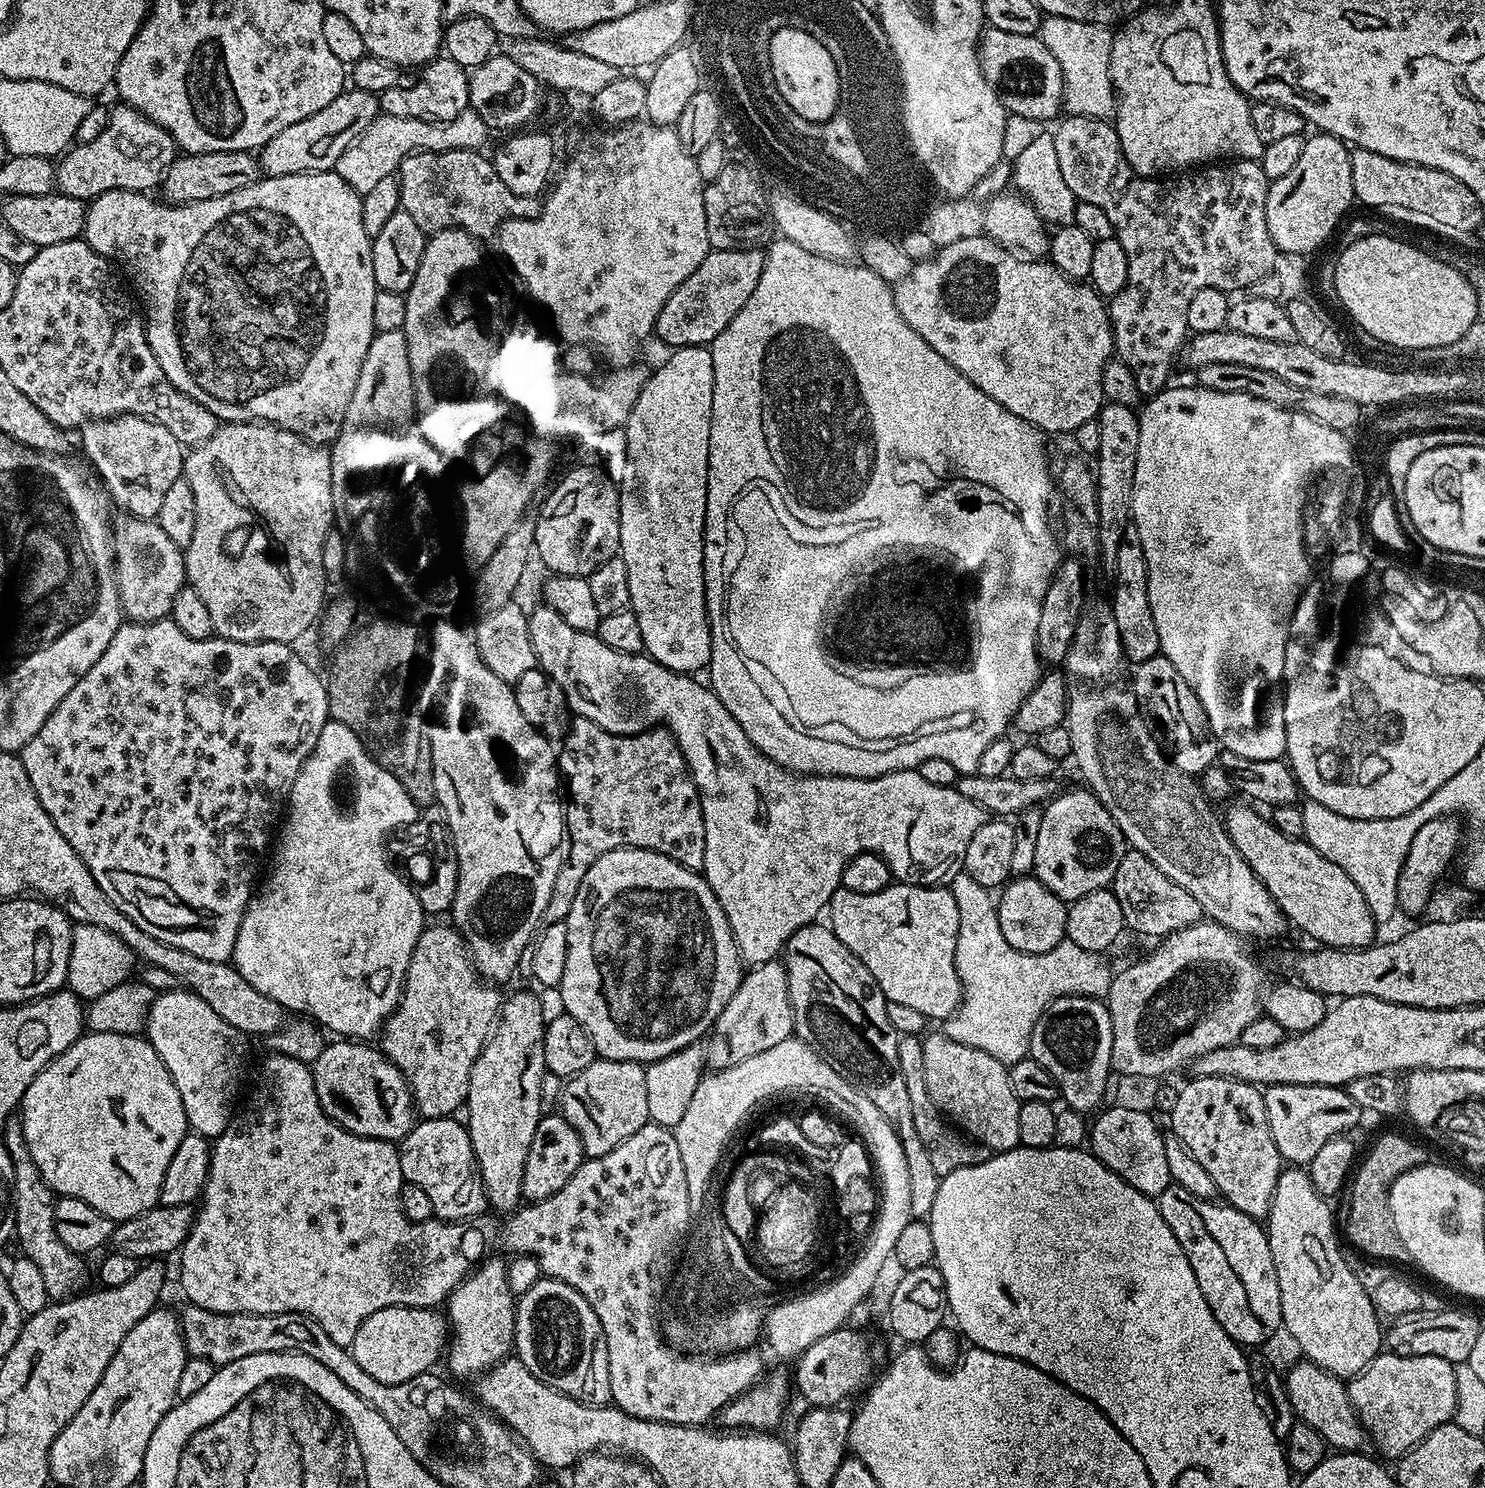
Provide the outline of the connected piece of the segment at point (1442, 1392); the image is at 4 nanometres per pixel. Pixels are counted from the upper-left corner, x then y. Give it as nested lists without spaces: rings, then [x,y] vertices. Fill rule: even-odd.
[[[1381,1351],[1357,1376],[1347,1381],[1348,1397],[1368,1431],[1368,1439],[1381,1452],[1381,1457],[1389,1456],[1392,1462],[1400,1459],[1418,1442],[1438,1426],[1449,1423],[1456,1415],[1458,1389],[1454,1387],[1456,1369],[1446,1358],[1433,1356],[1400,1356],[1396,1352]]]

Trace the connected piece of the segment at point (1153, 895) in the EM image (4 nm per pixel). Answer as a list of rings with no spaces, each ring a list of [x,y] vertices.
[[[1135,850],[1125,851],[1122,862],[1118,862],[1110,890],[1118,898],[1118,906],[1122,906],[1125,925],[1144,936],[1163,938],[1191,924],[1201,923],[1204,916],[1202,906],[1198,906],[1198,898],[1194,898],[1190,890],[1182,890],[1182,886],[1166,878],[1166,874],[1146,858],[1146,854]]]

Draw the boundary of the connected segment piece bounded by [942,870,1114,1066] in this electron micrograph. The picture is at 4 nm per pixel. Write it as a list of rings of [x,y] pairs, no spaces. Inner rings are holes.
[[[963,870],[952,877],[950,887],[958,906],[958,942],[954,946],[954,966],[958,970],[961,997],[959,1008],[943,1021],[942,1032],[945,1036],[956,1043],[985,1051],[998,1062],[1011,1066],[1029,1055],[1034,1026],[1050,1002],[1063,996],[1107,997],[1114,968],[1104,961],[1105,957],[1101,953],[1082,950],[1067,938],[1049,952],[1030,954],[1014,950],[1014,946],[1006,942],[1002,926],[998,926],[996,900],[989,889],[978,886],[978,882],[974,882],[974,878],[970,878],[970,874]]]

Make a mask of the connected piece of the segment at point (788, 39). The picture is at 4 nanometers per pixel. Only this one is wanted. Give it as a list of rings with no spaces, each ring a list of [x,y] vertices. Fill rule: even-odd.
[[[780,32],[770,54],[772,60],[776,60],[776,76],[780,79],[780,88],[784,88],[784,96],[788,96],[788,104],[812,120],[828,116],[832,104],[836,104],[836,72],[832,72],[828,52],[824,52],[816,40],[808,40],[804,32]]]

